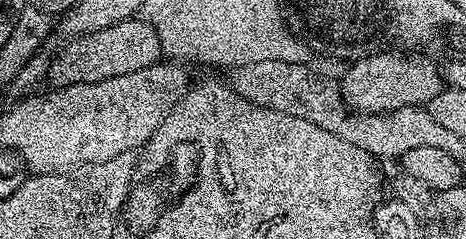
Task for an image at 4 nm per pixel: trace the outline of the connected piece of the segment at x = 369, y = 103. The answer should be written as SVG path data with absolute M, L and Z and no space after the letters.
M372 53L356 59L343 75L341 94L343 102L355 113L383 115L387 111L396 111L402 107L418 107L430 104L437 92L444 90L445 83L441 71L427 59L407 61L399 55Z

